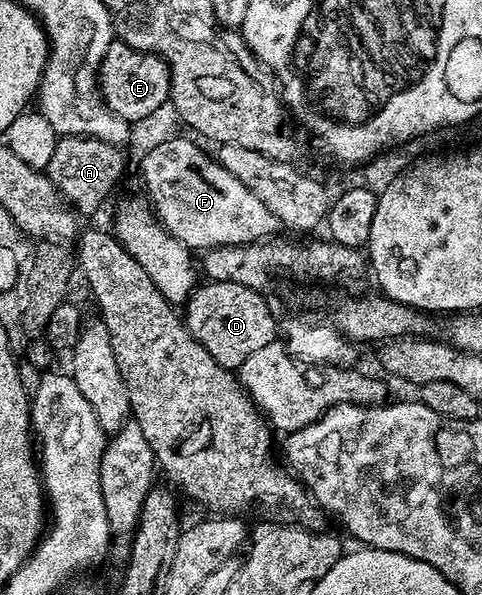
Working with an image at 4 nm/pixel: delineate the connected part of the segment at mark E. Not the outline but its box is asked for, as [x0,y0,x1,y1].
[97,39,170,123]

